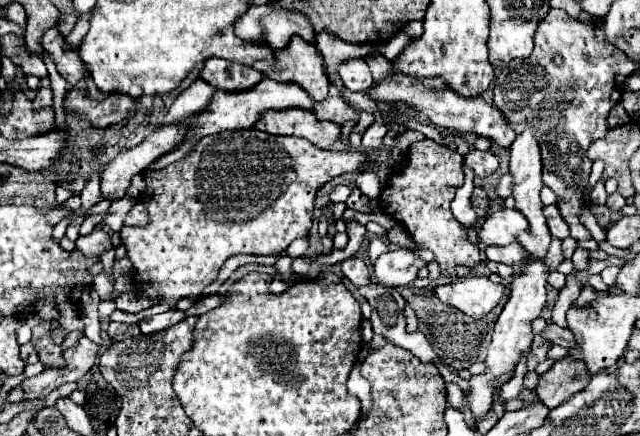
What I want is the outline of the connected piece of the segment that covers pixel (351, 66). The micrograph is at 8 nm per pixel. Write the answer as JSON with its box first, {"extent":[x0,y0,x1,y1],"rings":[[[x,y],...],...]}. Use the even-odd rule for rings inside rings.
{"extent":[338,60,374,92],"rings":[[[346,60],[344,64],[340,64],[338,74],[340,74],[342,84],[348,90],[354,90],[354,92],[364,92],[374,82],[372,74],[370,74],[370,68],[364,60]]]}

